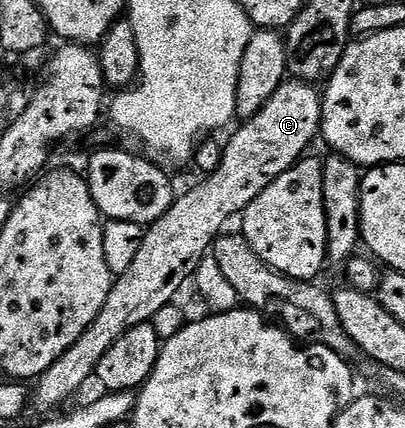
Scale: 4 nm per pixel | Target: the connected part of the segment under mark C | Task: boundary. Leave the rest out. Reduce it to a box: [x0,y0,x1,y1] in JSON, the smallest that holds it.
[30,81,322,411]

